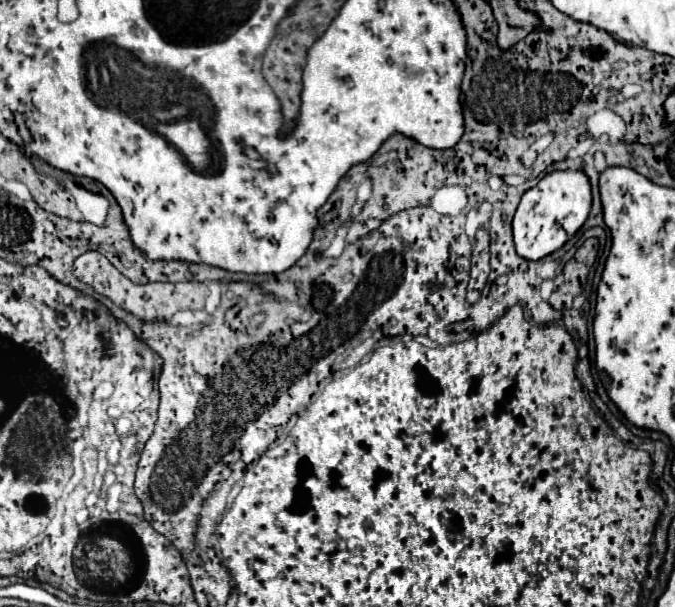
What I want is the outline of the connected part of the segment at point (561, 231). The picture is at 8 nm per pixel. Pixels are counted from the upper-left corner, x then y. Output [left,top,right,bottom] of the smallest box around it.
[513,171,591,261]

